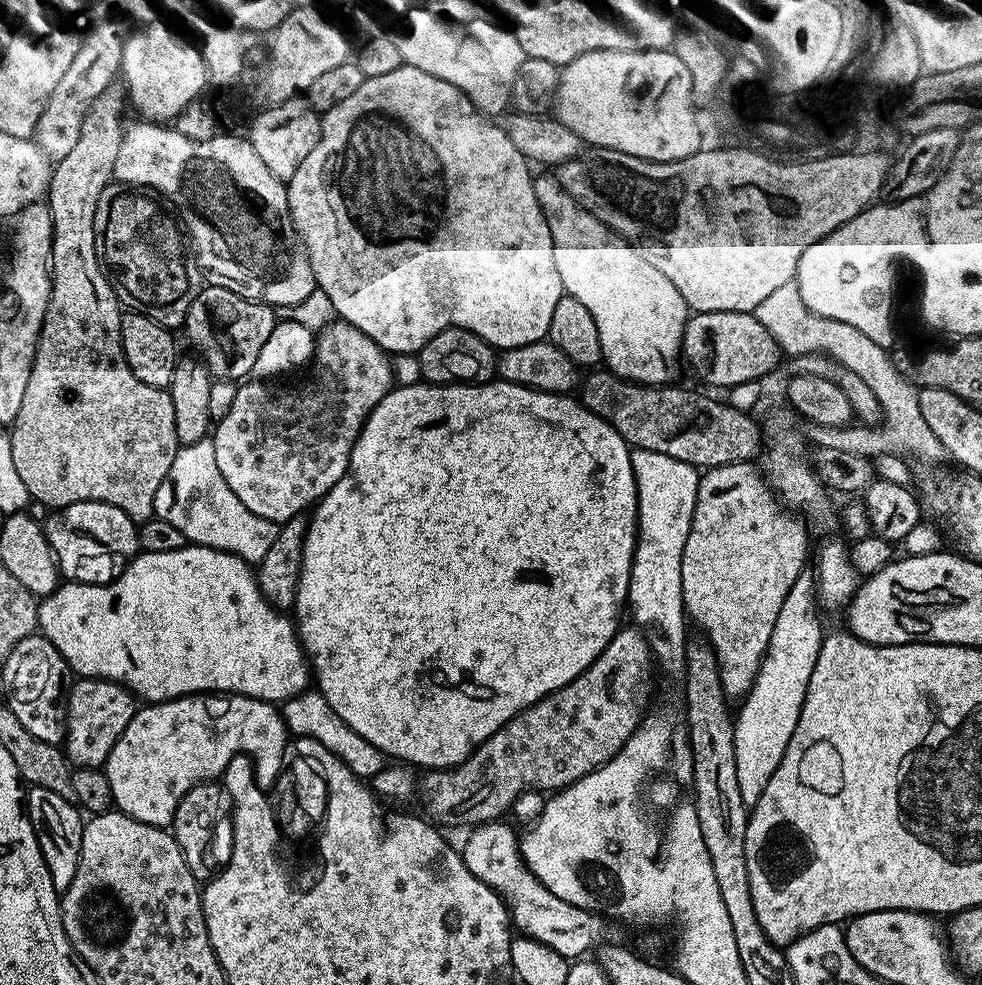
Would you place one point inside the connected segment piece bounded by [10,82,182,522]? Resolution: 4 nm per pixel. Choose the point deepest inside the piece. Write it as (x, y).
(88, 430)

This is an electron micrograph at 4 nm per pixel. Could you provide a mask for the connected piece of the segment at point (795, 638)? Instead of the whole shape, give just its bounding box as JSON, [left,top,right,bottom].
[734,570,826,805]

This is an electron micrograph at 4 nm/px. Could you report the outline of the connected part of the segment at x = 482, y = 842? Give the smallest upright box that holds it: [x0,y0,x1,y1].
[462,822,605,958]

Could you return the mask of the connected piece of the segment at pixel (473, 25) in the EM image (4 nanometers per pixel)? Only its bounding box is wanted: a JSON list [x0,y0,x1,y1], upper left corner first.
[396,9,525,116]

